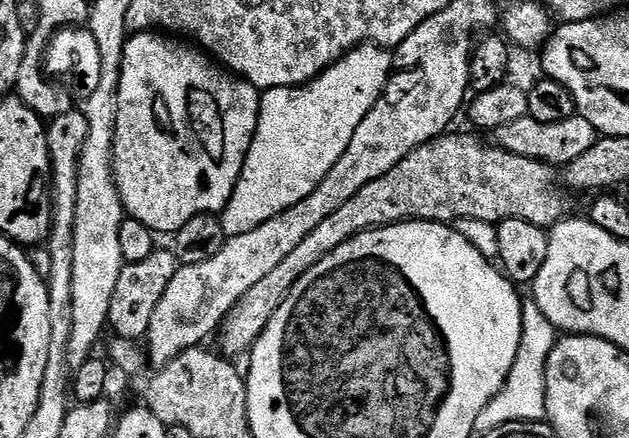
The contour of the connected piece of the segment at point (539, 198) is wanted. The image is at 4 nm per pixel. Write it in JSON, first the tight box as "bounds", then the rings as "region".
{"bounds":[218,131,569,359],"region":[[[449,131],[444,136],[435,137],[430,143],[418,147],[410,155],[406,155],[406,159],[402,159],[402,163],[398,163],[398,167],[394,167],[394,171],[386,171],[386,175],[382,175],[382,179],[374,179],[374,183],[366,183],[366,187],[362,187],[362,191],[358,191],[358,195],[354,195],[354,199],[346,199],[346,203],[342,203],[342,207],[338,207],[338,211],[334,211],[334,215],[329,215],[323,223],[318,223],[318,227],[314,227],[314,231],[310,231],[310,235],[306,235],[306,239],[302,239],[302,243],[298,243],[298,247],[294,247],[294,251],[290,251],[290,255],[286,255],[286,259],[282,259],[282,263],[278,263],[278,267],[274,267],[274,271],[270,271],[270,275],[266,275],[266,279],[261,279],[253,289],[246,291],[246,295],[228,312],[228,316],[224,318],[224,324],[218,330],[218,338],[220,337],[219,352],[229,359],[236,359],[239,353],[247,354],[252,346],[256,344],[256,340],[262,335],[266,323],[270,323],[270,319],[274,319],[274,311],[278,311],[278,307],[282,307],[286,295],[290,295],[294,283],[298,283],[298,279],[302,279],[302,275],[306,275],[306,271],[310,271],[310,267],[314,267],[314,263],[326,259],[326,255],[330,255],[330,251],[334,251],[334,247],[342,247],[342,243],[346,243],[354,235],[365,233],[368,229],[381,229],[384,225],[396,225],[399,221],[442,221],[445,223],[485,221],[489,227],[495,227],[506,219],[526,219],[526,223],[534,223],[539,229],[548,231],[551,230],[553,225],[557,225],[558,222],[565,220],[569,216],[569,194],[566,192],[561,178],[553,166],[547,165],[545,161],[535,161],[534,159],[526,159],[522,155],[514,155],[495,143],[487,145],[486,142],[479,141],[478,138],[471,137],[468,133],[456,132]]]}

